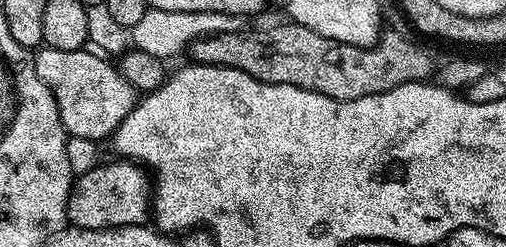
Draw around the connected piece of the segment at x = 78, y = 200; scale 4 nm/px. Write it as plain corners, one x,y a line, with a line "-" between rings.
113,159
107,165
98,165
95,169
87,171
83,177
79,176
75,180
71,190
70,197
66,201
66,215
71,226
80,229
119,229
120,227
128,227
129,225
146,225
152,217
152,177
149,172
141,164
135,163
129,159

